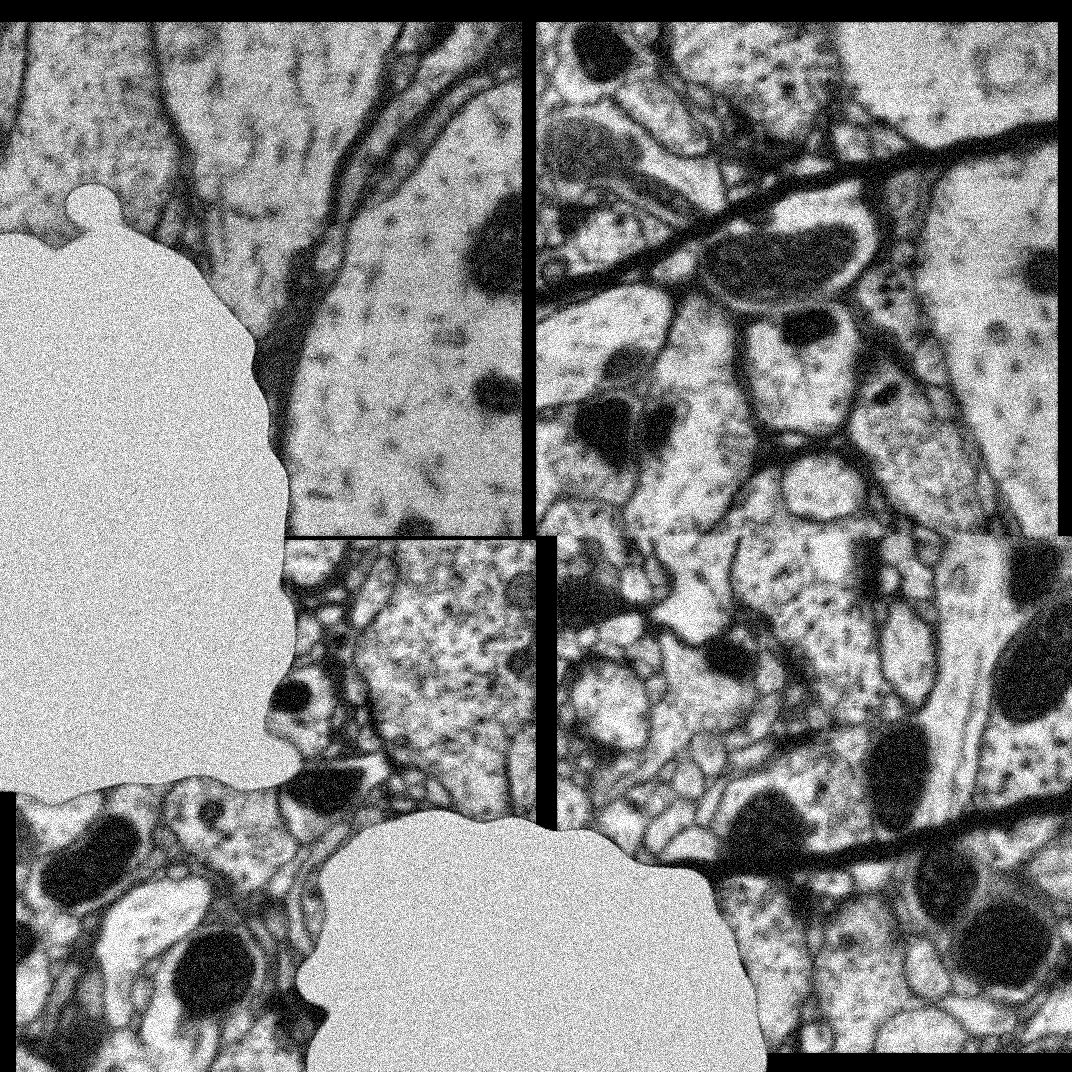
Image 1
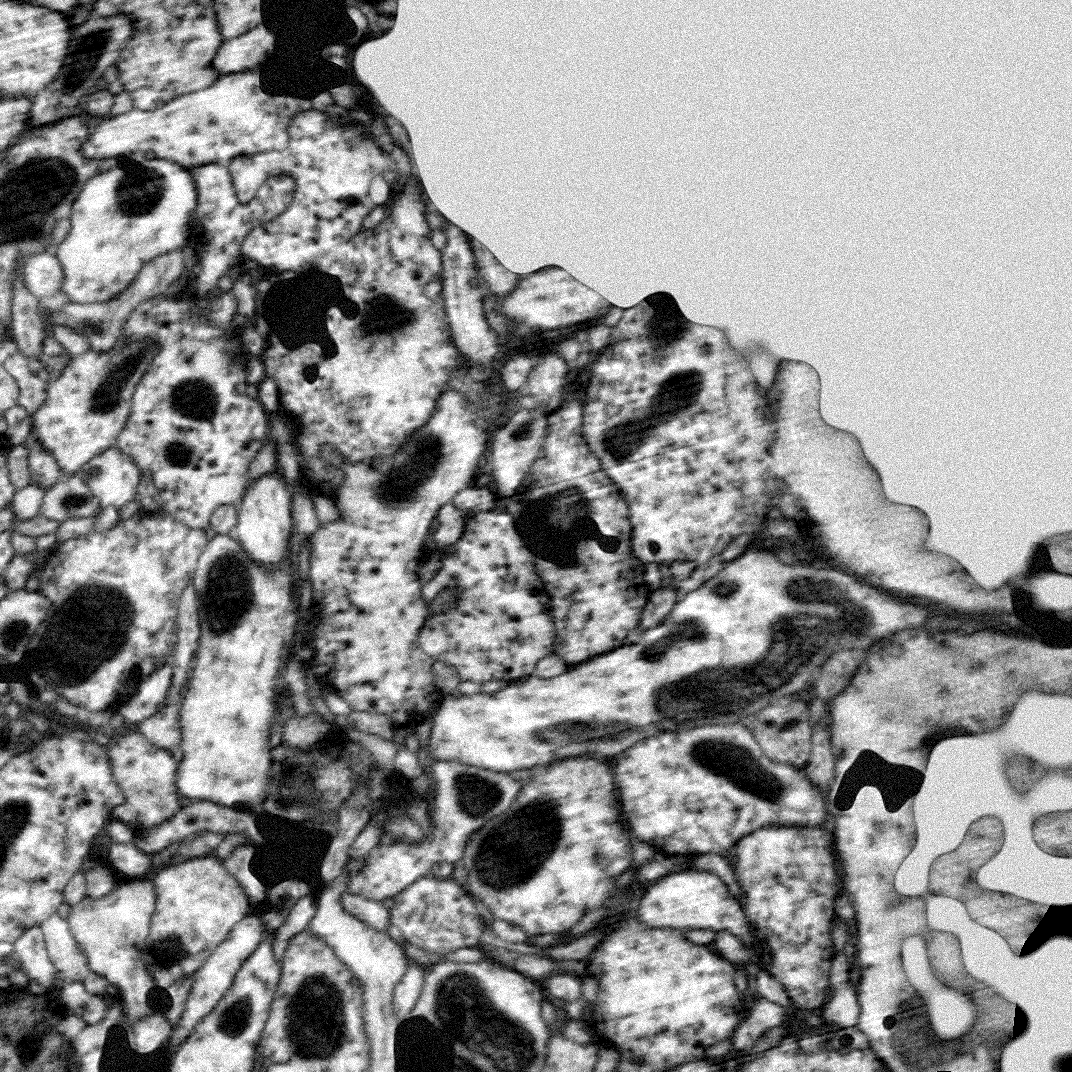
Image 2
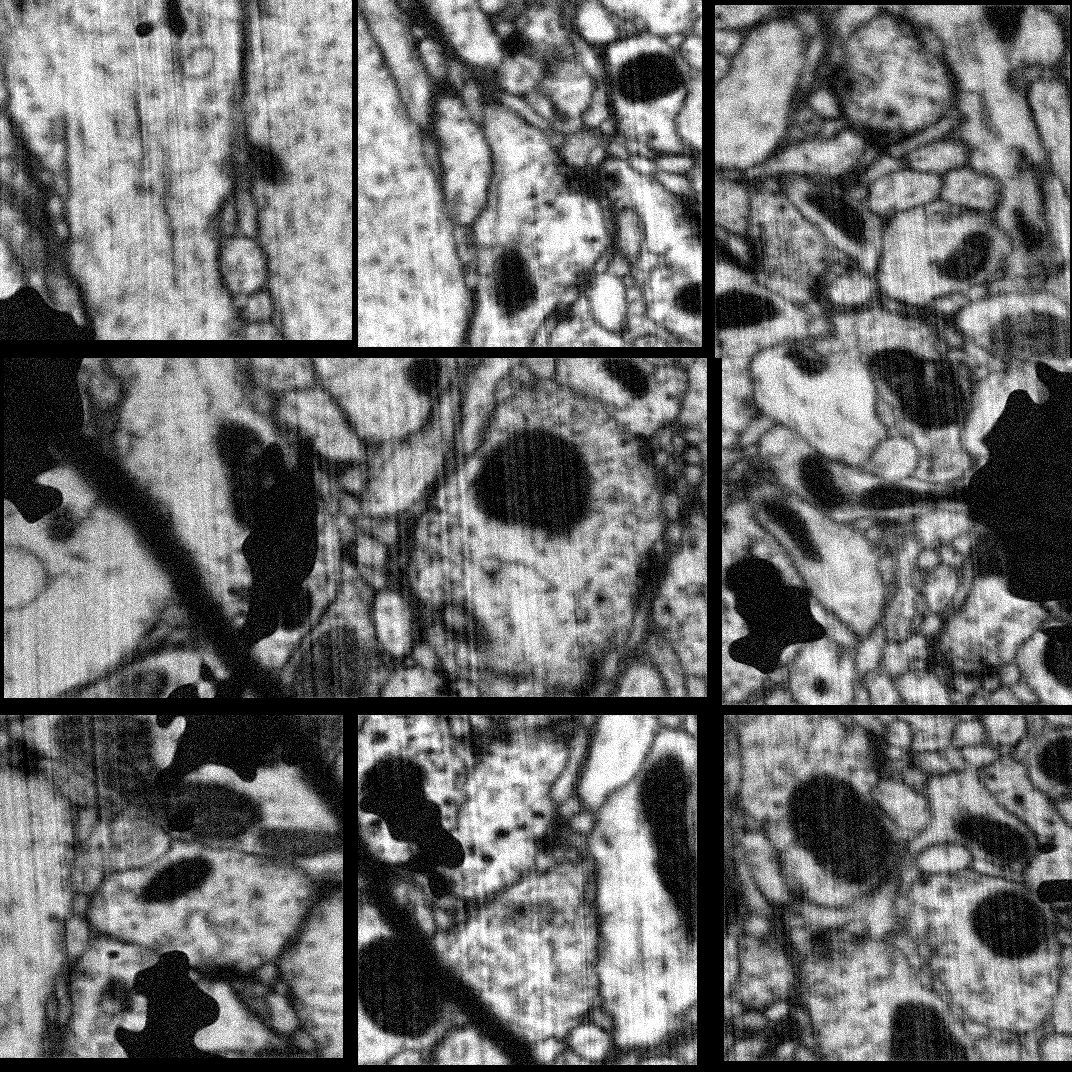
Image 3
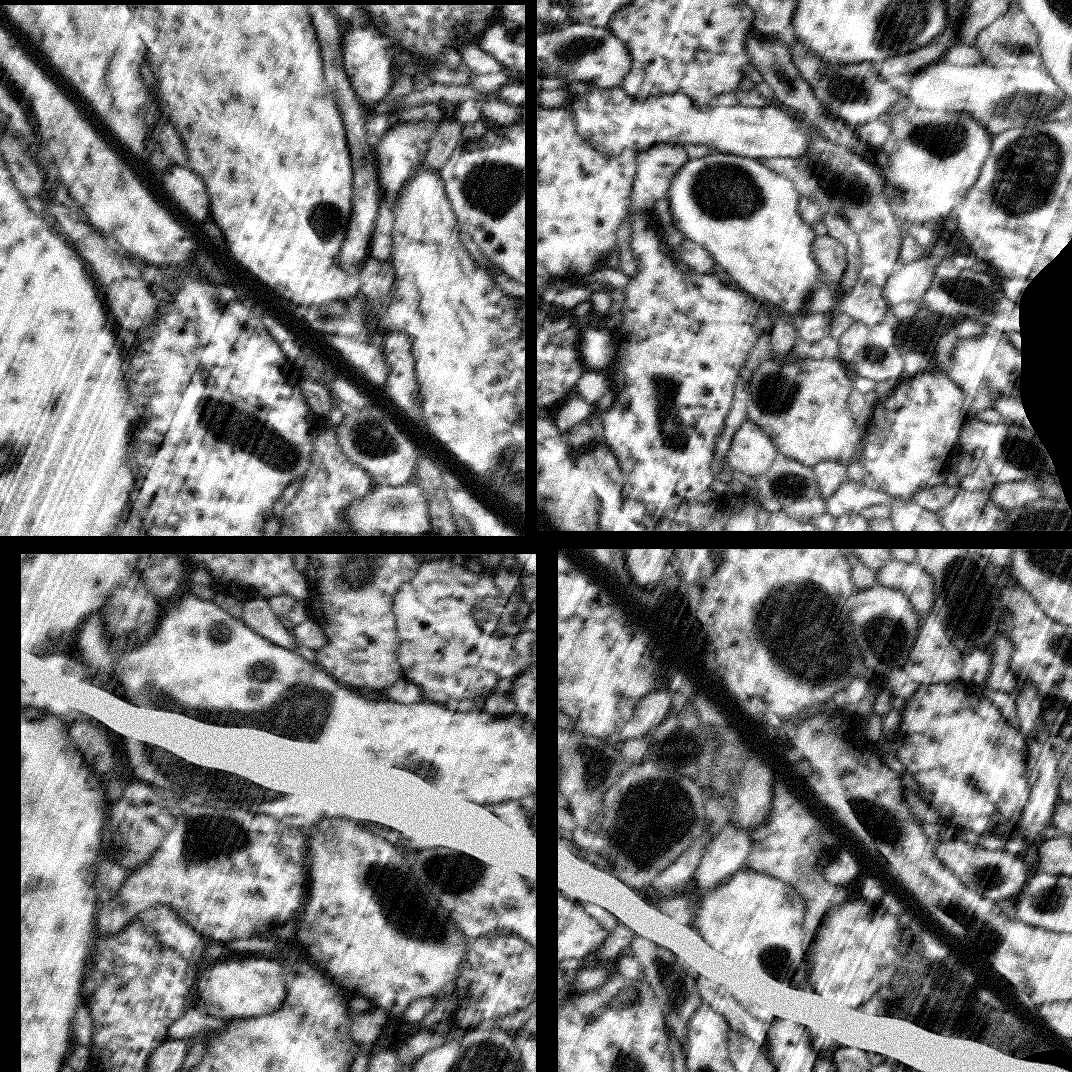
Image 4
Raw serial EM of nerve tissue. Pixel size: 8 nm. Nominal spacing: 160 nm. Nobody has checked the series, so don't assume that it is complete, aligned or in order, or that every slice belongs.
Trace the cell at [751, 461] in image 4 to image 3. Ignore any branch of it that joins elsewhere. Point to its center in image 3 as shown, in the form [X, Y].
[823, 677]

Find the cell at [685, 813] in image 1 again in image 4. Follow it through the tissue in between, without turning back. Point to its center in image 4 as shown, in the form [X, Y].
[917, 584]

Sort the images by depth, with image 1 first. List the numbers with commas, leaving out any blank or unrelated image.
1, 4, 2, 3

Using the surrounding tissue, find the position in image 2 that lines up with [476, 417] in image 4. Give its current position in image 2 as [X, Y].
[397, 363]

